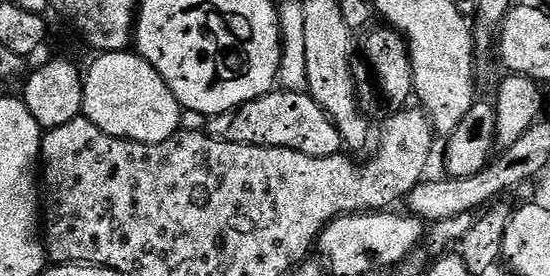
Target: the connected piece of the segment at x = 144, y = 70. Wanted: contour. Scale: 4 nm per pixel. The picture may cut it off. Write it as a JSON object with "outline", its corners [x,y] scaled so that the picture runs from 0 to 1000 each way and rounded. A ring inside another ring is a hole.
{"outline":[[[244,185],[187,192],[173,210],[153,264],[149,402],[182,475],[264,525],[298,518],[325,478],[333,391],[276,228]]]}

